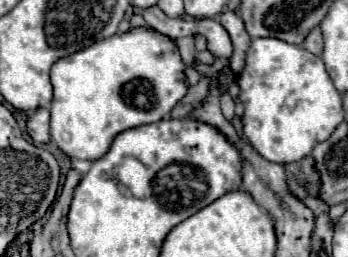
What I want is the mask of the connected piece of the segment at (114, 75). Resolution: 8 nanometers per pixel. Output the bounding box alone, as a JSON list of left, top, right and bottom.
[50,28,188,160]

